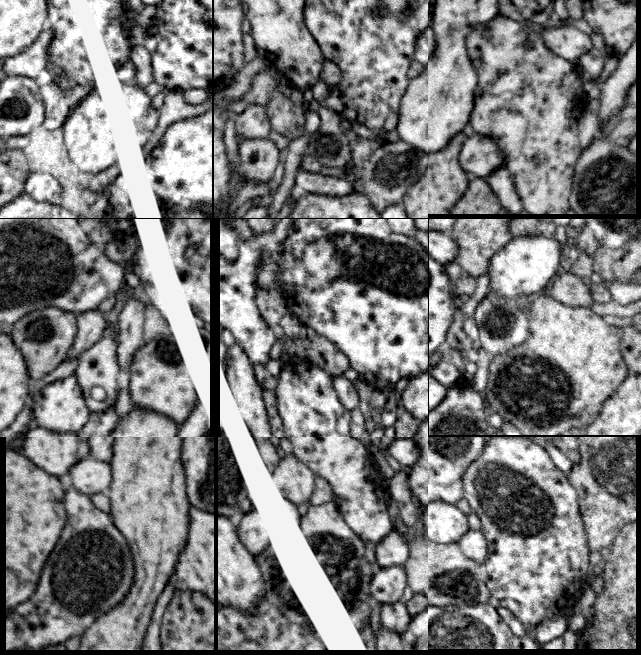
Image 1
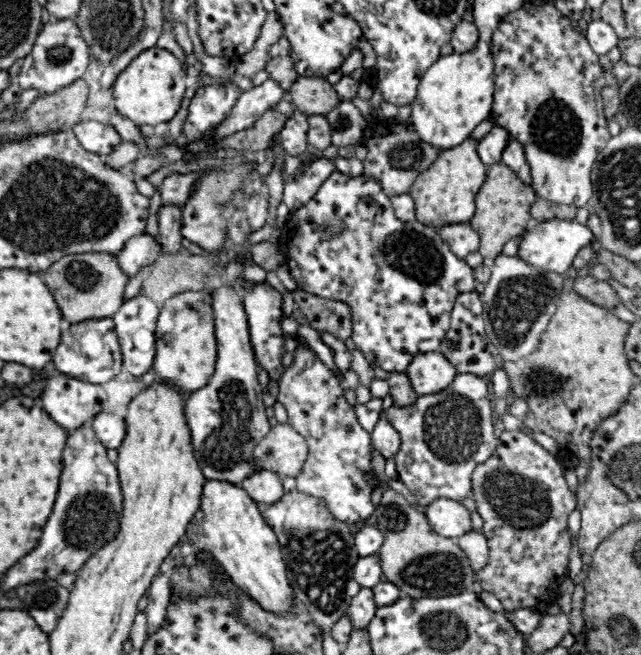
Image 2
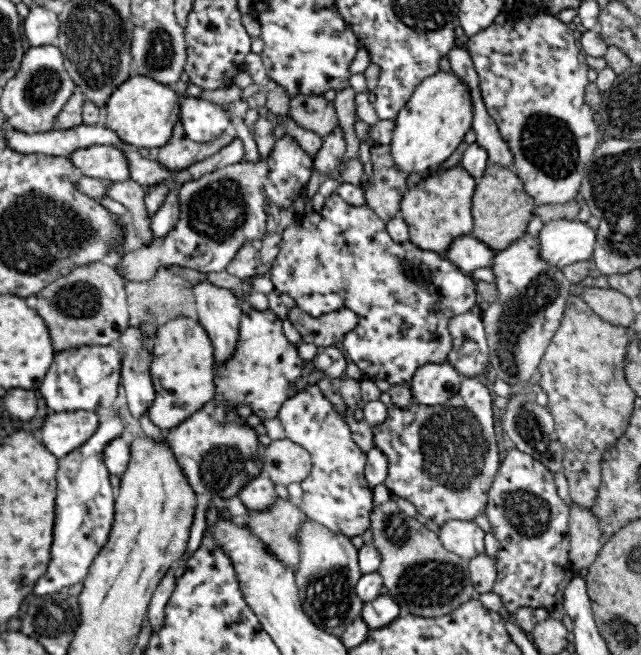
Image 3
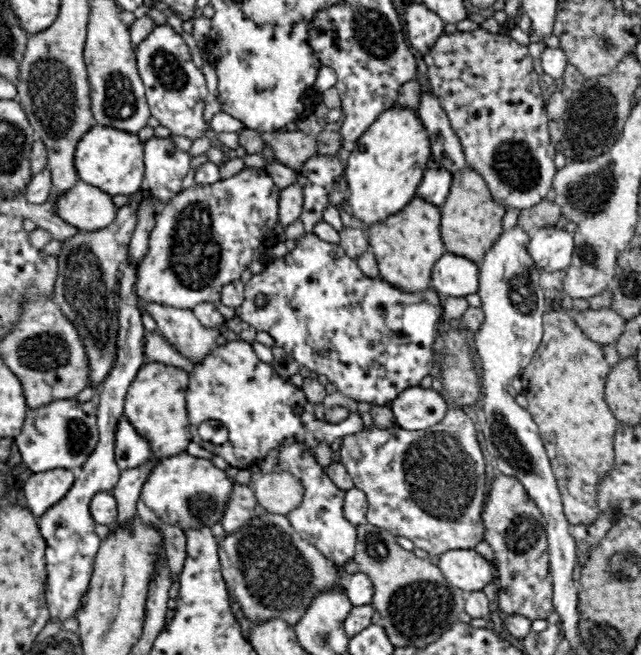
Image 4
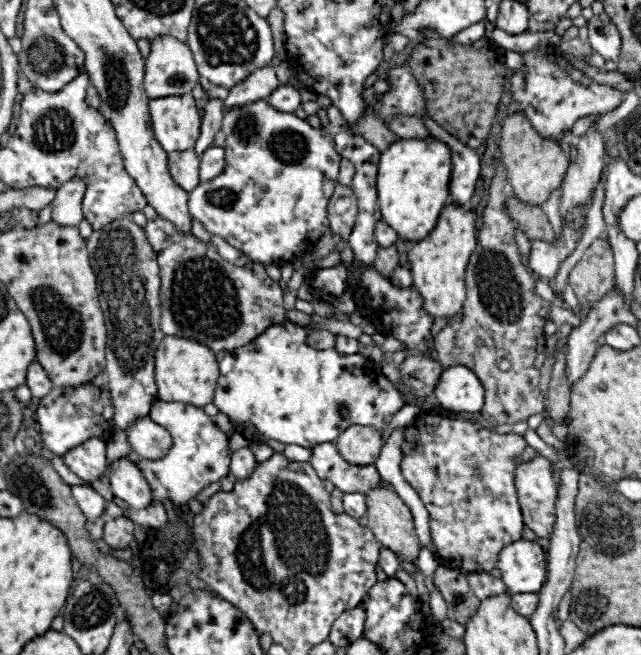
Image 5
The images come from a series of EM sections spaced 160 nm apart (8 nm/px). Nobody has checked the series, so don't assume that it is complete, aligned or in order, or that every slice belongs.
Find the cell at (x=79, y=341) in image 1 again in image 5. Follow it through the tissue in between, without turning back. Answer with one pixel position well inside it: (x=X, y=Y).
(x=270, y=202)

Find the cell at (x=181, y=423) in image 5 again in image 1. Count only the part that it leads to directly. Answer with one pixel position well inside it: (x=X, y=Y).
(x=97, y=368)

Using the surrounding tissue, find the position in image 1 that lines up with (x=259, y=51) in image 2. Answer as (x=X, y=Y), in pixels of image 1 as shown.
(x=241, y=82)

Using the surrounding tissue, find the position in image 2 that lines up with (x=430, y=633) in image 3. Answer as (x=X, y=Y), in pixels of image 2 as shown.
(x=427, y=621)

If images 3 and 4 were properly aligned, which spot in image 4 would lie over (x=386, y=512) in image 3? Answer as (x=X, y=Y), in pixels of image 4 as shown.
(x=372, y=539)

